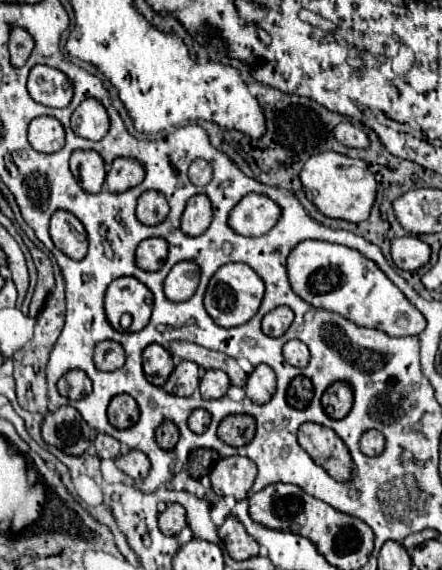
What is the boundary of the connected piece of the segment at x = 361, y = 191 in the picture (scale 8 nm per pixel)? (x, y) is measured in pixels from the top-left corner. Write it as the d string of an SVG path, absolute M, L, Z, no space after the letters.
M322 151L310 157L300 171L300 181L304 185L306 197L318 207L322 215L332 219L344 219L352 223L366 221L376 199L376 181L366 163L334 151Z

